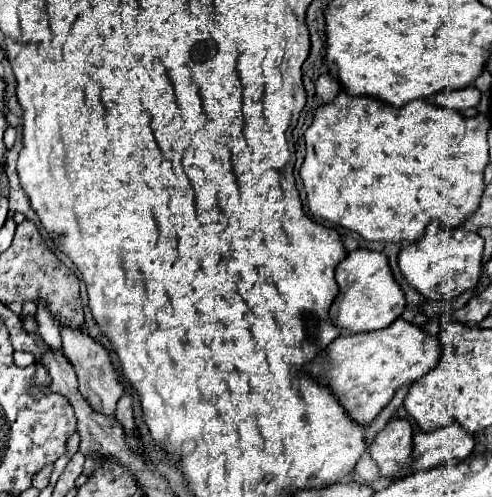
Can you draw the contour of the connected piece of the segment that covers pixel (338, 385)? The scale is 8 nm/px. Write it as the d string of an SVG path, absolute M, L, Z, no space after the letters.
M399 317L393 325L379 331L339 335L327 347L327 365L317 359L317 363L309 363L307 369L321 381L327 381L351 419L357 423L371 423L375 415L393 399L397 389L427 375L441 361L441 355L443 343L437 337Z

